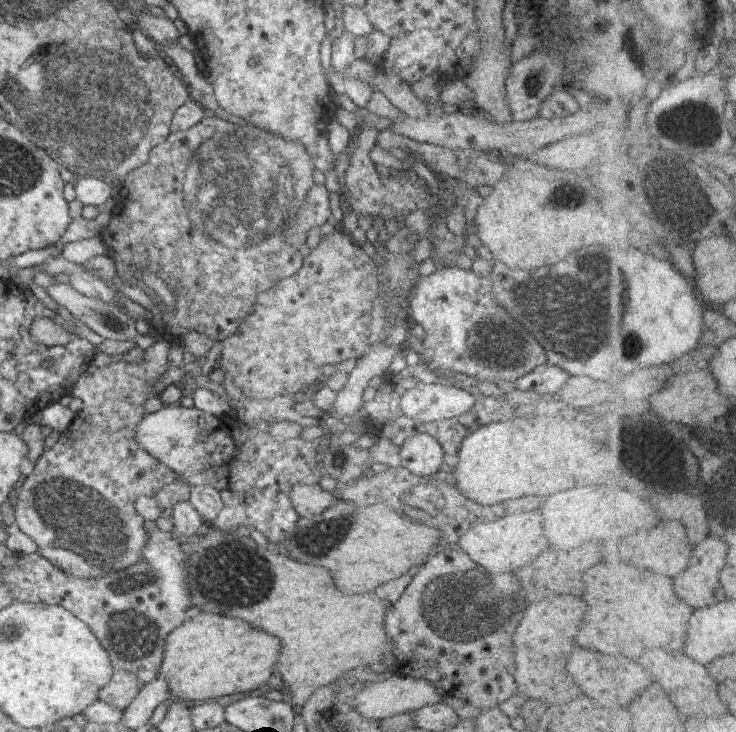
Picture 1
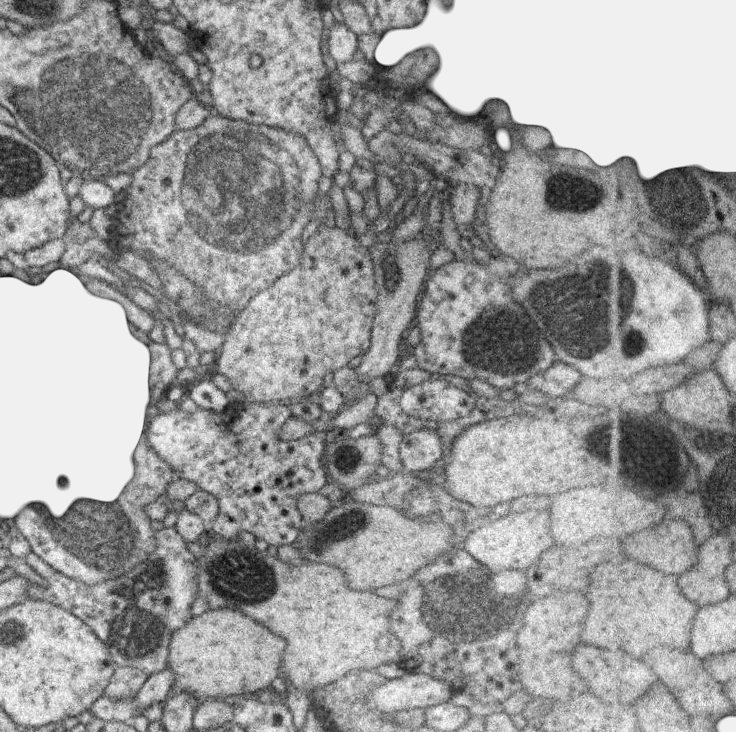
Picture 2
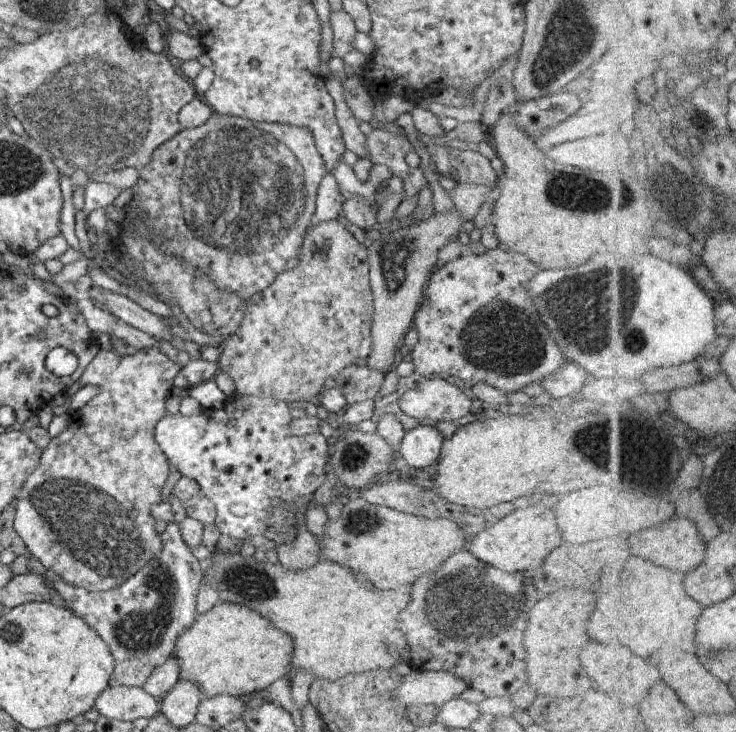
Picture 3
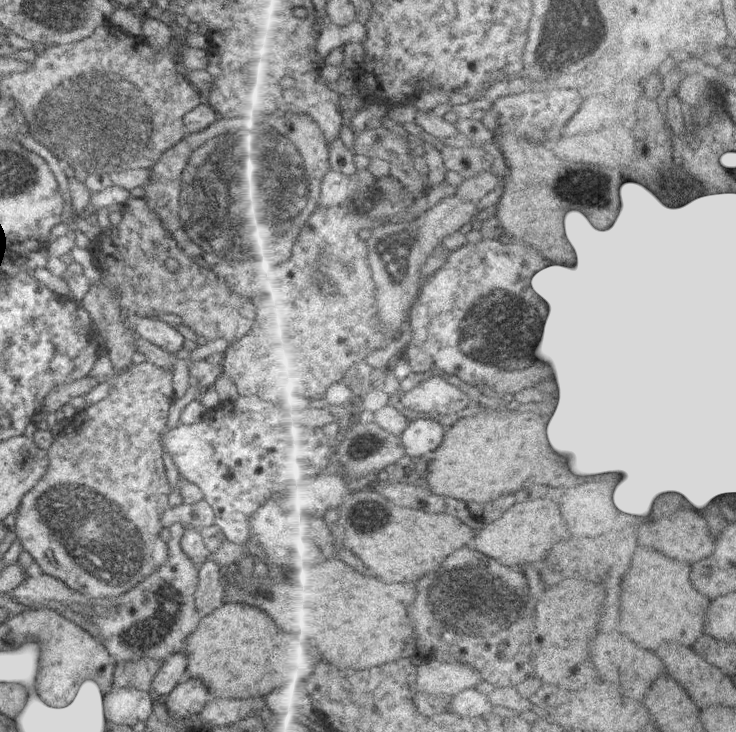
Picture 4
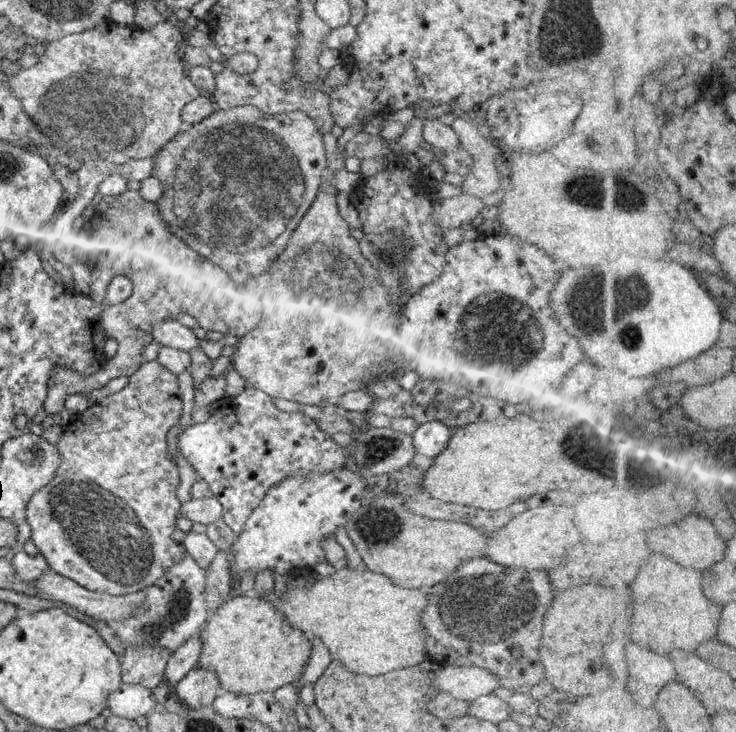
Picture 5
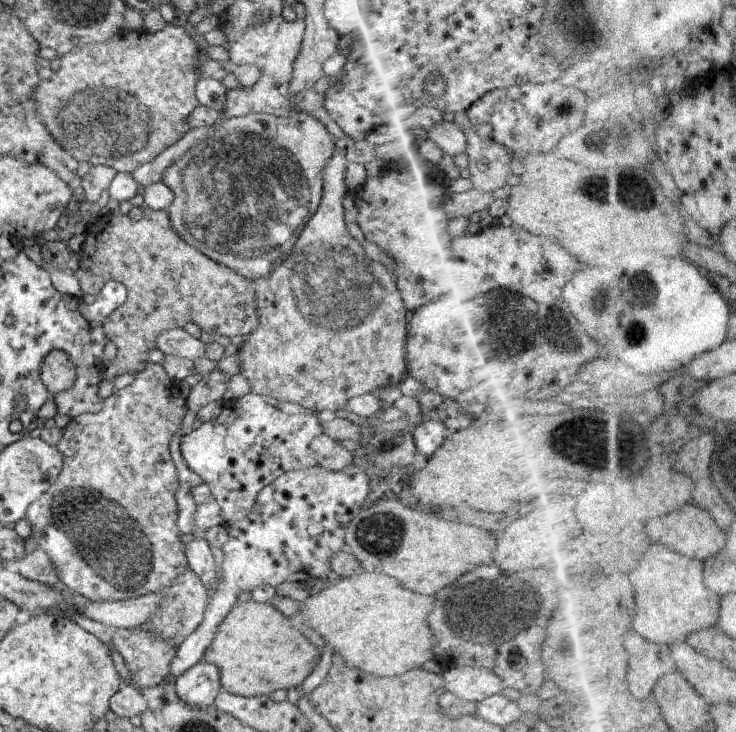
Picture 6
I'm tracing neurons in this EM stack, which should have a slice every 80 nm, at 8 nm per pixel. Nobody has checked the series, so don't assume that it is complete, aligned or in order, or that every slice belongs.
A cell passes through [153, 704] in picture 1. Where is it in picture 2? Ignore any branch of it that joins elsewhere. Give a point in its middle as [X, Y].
[160, 686]

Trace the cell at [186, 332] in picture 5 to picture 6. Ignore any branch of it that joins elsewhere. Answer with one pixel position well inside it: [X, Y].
[173, 343]

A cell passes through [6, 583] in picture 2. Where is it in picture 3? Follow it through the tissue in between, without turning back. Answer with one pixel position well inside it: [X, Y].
[29, 587]

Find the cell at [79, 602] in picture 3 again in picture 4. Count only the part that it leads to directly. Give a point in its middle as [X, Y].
[155, 618]

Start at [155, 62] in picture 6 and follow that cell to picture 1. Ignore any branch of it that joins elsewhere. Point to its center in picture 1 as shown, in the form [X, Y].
[74, 83]

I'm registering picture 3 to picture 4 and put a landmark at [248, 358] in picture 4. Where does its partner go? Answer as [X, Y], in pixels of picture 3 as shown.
[248, 353]

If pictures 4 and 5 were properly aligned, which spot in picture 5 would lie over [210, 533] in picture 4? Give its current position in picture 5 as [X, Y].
[215, 530]

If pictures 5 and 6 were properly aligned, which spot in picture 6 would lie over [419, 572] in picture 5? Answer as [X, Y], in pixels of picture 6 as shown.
[416, 576]

